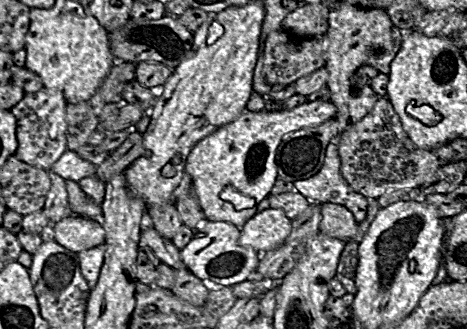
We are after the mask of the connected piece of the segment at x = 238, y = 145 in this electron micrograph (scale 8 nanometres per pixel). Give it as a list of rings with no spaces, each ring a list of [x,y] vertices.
[[[307,101],[292,110],[250,112],[245,110],[236,120],[199,141],[191,150],[185,166],[205,220],[231,223],[240,230],[257,213],[259,203],[271,194],[277,180],[275,153],[284,135],[335,118],[337,109],[331,101]]]

